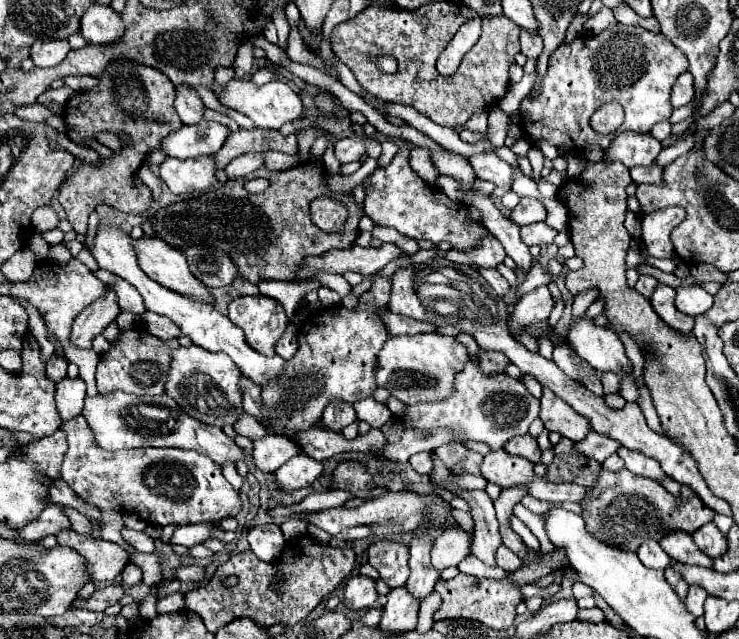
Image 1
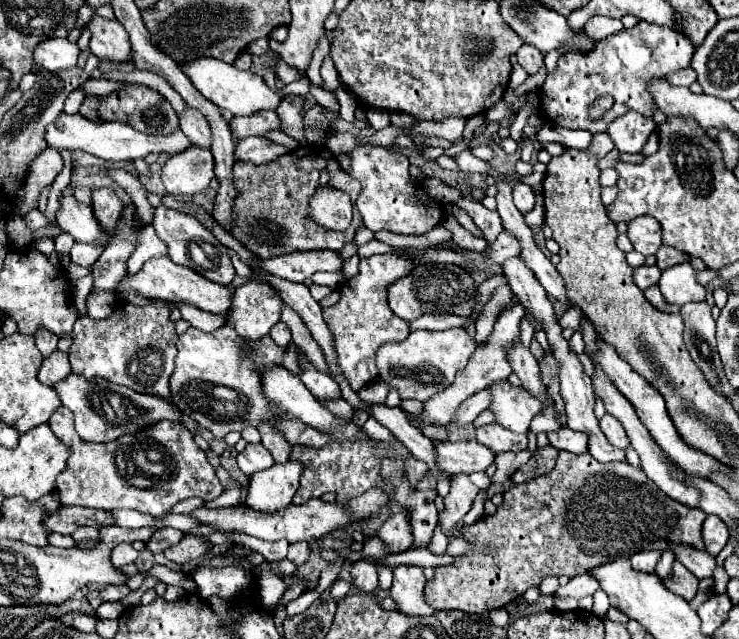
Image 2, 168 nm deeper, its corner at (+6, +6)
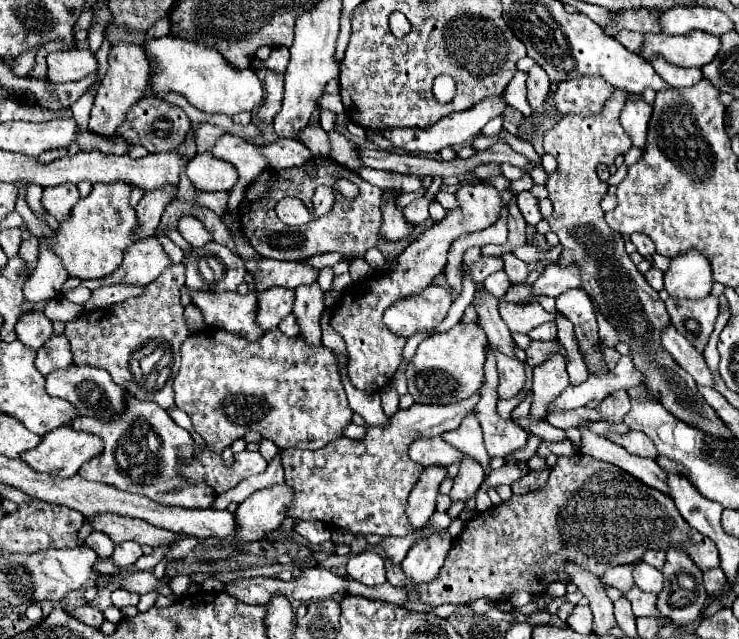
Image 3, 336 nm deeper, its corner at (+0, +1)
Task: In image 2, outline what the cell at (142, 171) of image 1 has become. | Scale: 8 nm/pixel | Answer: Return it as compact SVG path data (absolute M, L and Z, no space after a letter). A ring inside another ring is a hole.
M159 204L153 214L153 228L155 228L157 236L167 244L169 256L175 264L185 264L187 268L199 272L201 276L205 276L217 284L223 284L223 286L231 284L231 280L235 276L235 268L231 264L227 248L205 226L201 226L193 216Z

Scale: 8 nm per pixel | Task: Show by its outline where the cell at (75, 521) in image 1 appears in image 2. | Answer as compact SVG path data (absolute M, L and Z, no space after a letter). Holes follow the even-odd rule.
M85 526L85 528L77 528L77 532L71 534L71 536L73 536L73 540L77 540L77 542L81 542L81 540L97 540L97 538L99 538L99 530Z

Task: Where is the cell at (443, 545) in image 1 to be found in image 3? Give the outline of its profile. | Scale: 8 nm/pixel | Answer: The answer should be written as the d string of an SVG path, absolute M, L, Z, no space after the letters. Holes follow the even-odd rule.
M469 459L463 461L461 469L459 469L459 475L455 477L455 483L453 483L453 489L451 489L451 499L457 501L457 499L463 499L467 501L471 495L477 493L479 485L483 481L483 469L477 461Z

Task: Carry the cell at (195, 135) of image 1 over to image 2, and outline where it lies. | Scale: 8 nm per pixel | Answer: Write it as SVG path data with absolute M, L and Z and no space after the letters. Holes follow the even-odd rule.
M61 114L57 118L57 122L49 124L47 132L45 132L45 140L51 148L57 150L83 150L87 154L93 154L97 158L103 160L111 160L111 162L119 162L119 160L137 160L137 158L145 158L147 154L179 154L185 148L191 146L191 140L181 132L181 128L177 128L175 132L171 132L169 136L151 136L151 134L143 134L133 130L129 124L121 124L121 122L103 122L103 124L95 124L87 118L83 118L81 114Z

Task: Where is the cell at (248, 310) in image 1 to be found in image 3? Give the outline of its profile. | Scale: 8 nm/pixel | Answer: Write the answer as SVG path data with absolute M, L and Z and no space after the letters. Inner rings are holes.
M275 287L271 291L267 289L265 293L257 293L257 299L259 299L257 323L265 331L269 331L269 329L275 329L279 325L279 321L285 319L291 313L295 291L293 289Z

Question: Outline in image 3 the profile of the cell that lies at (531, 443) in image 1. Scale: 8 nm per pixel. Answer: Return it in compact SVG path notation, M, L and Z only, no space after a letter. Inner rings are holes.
M487 353L485 383L479 389L481 399L475 407L475 413L483 429L483 439L489 457L507 457L513 451L525 447L529 435L513 419L499 419L495 409L499 399L495 397L495 385L497 385L497 365L493 353Z

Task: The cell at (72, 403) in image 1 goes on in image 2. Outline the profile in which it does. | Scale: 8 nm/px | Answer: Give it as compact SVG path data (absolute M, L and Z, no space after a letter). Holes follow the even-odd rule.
M53 352L53 356L45 358L41 368L39 368L39 374L37 378L41 380L41 384L57 384L57 380L65 380L65 376L71 374L71 364L69 364L69 358L67 354L63 352Z

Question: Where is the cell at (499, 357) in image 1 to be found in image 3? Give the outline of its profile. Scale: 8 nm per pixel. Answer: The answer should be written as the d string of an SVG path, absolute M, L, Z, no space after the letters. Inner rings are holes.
M479 393L473 397L455 403L455 405L411 405L409 409L399 409L391 415L391 425L367 425L363 439L345 439L331 441L331 445L325 445L317 451L301 451L301 449L287 449L281 451L281 461L285 469L285 483L293 489L293 501L287 509L287 517L293 519L307 519L307 521L323 521L325 525L333 529L347 529L355 535L383 535L383 537L407 537L413 533L411 523L405 515L407 497L411 493L411 487L415 487L423 467L407 457L409 443L417 437L433 437L445 431L453 431L459 427L461 419L477 405Z

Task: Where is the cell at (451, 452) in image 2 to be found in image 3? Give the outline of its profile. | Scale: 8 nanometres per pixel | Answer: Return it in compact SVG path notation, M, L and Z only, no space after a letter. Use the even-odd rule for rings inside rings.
M419 437L419 441L413 441L409 445L409 457L415 463L421 465L451 465L455 461L463 461L463 453L449 443L445 443L441 437Z

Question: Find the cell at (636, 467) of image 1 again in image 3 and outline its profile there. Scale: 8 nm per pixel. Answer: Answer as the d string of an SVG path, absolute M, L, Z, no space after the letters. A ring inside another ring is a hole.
M615 391L609 397L605 397L599 403L599 411L603 415L603 419L611 425L617 425L623 421L623 415L631 409L631 401L627 397L625 391Z

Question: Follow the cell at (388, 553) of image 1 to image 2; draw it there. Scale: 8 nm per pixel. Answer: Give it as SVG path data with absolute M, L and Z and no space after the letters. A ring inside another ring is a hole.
M397 512L391 518L387 518L379 528L377 538L385 542L389 554L405 552L413 542L413 536L409 532L409 518L405 516L405 512Z

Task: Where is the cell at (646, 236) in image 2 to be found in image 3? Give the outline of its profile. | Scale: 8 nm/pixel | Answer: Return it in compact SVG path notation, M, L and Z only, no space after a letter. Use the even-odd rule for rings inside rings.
M635 233L635 235L631 235L631 241L633 241L633 245L637 247L637 251L639 251L645 259L649 259L649 257L655 253L655 245L653 245L653 241L651 241L647 235Z

